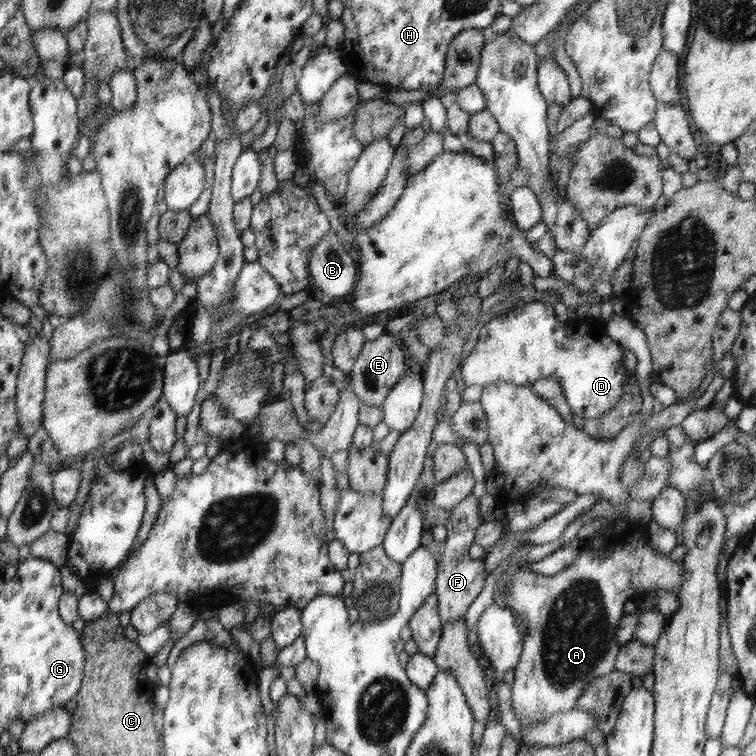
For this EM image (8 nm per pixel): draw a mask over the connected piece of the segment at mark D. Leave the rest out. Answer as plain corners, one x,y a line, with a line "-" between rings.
530,301
515,306
506,315
498,315
480,330
474,349
460,368
466,385
482,388
507,383
531,387
540,379
555,379
574,414
596,418
610,411
630,382
630,372
622,366
622,348
604,330
601,318
590,316
560,322
553,306

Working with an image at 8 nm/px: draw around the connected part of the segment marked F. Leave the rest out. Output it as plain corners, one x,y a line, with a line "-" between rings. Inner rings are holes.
472,493
467,500
460,502
456,507
449,510
450,515
446,519
445,526
448,530
448,536
444,542
444,550
438,560
437,577
434,582
434,594
438,596
438,607
440,618
443,623
446,620
466,614
468,606
476,600
476,596
482,592
484,582
488,578
488,571
484,561
478,562
468,555
468,549
474,544
476,534
484,519
479,516
479,501

